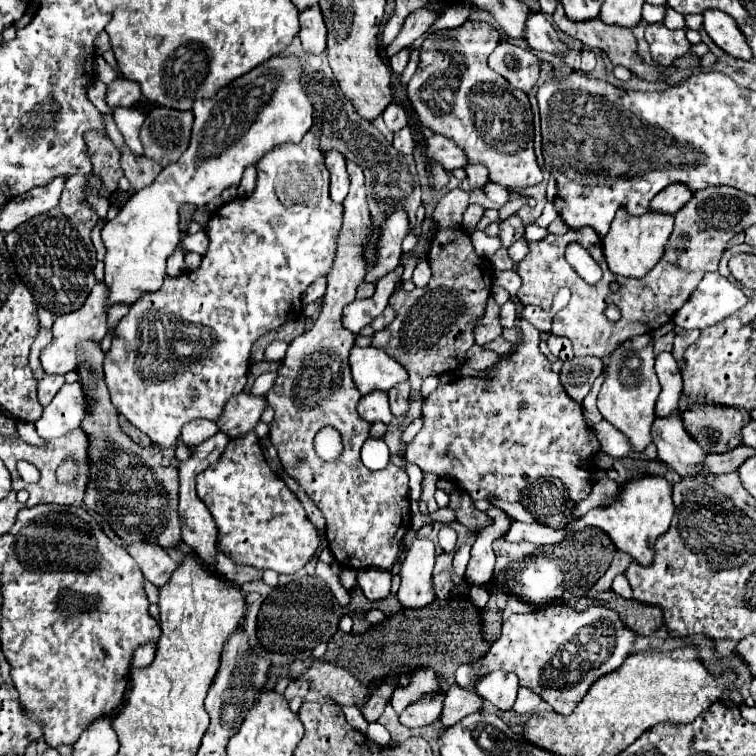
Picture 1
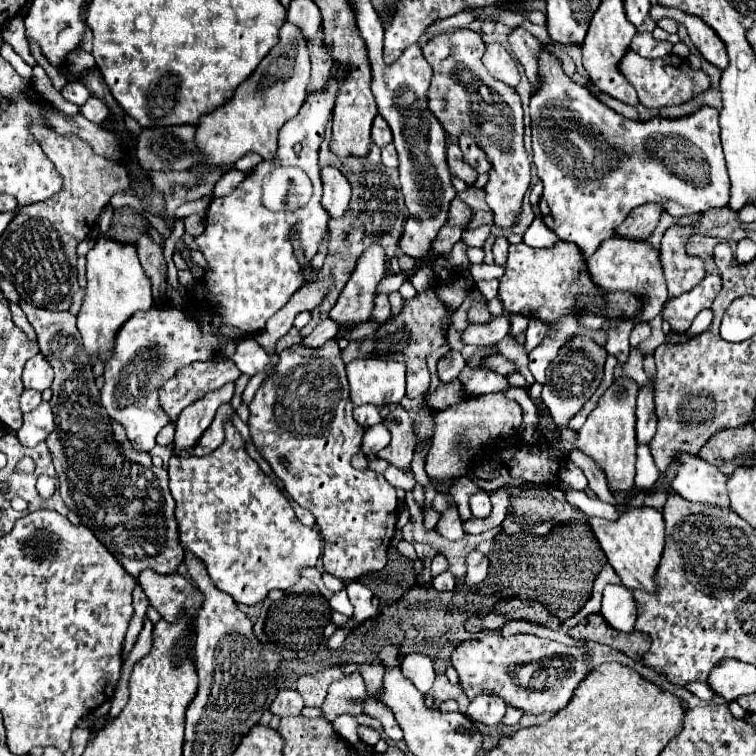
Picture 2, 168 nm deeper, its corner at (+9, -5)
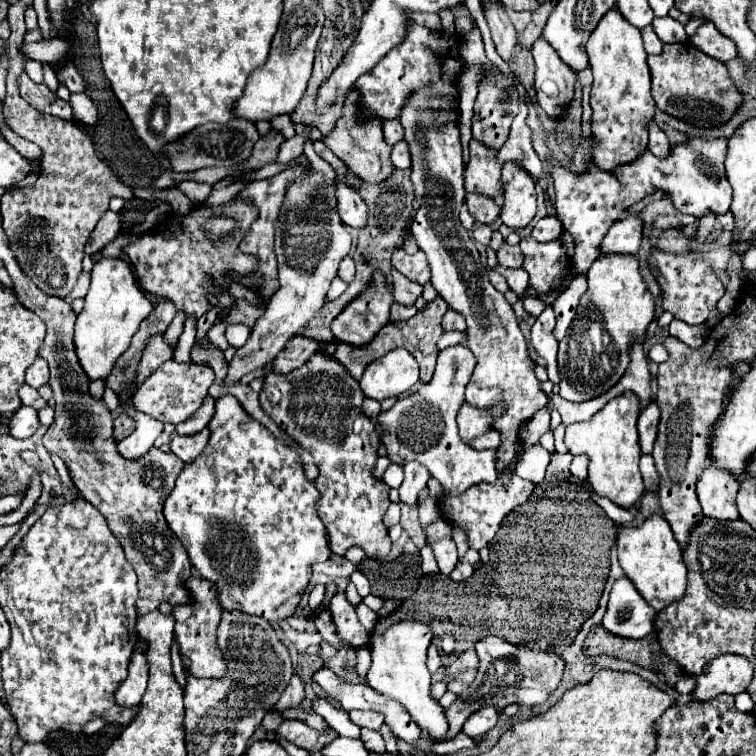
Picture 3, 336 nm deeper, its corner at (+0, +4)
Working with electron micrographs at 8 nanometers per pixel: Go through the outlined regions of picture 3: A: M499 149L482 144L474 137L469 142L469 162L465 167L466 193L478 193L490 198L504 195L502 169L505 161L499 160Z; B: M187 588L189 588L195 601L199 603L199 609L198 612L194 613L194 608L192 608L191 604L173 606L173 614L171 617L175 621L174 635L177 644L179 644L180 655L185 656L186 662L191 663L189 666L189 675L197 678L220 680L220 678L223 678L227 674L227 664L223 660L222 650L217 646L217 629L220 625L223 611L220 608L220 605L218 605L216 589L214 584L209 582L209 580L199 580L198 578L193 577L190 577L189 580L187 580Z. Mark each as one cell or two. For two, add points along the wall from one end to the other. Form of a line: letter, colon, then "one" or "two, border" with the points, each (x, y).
A: one
B: one

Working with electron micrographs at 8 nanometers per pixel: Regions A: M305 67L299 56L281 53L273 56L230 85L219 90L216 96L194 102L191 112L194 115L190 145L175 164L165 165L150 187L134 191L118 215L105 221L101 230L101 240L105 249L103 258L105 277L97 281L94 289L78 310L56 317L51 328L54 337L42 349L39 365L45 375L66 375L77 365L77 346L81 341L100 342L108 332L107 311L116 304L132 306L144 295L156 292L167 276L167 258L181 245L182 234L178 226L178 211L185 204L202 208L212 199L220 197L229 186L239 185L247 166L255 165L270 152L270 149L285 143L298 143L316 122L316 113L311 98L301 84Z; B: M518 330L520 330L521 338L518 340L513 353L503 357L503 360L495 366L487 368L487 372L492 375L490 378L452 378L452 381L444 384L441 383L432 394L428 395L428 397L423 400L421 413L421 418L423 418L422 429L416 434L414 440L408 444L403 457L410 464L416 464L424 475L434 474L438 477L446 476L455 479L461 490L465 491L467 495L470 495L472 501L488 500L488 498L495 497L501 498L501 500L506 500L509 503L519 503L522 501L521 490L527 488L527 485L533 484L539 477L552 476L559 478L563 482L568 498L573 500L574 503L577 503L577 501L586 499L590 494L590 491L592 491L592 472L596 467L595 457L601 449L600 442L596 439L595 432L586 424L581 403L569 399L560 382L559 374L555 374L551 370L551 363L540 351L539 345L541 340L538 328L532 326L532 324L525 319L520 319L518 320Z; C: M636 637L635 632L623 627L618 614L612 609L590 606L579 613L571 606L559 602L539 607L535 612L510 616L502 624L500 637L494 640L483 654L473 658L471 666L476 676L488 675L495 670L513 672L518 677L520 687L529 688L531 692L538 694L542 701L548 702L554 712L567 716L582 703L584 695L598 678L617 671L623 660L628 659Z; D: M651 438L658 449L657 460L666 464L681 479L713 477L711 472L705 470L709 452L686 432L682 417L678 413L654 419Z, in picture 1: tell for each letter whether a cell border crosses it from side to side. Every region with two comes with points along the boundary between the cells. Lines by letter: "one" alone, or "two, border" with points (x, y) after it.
A: two, border (104, 280), (106, 305), (108, 307)
B: one
C: one
D: one

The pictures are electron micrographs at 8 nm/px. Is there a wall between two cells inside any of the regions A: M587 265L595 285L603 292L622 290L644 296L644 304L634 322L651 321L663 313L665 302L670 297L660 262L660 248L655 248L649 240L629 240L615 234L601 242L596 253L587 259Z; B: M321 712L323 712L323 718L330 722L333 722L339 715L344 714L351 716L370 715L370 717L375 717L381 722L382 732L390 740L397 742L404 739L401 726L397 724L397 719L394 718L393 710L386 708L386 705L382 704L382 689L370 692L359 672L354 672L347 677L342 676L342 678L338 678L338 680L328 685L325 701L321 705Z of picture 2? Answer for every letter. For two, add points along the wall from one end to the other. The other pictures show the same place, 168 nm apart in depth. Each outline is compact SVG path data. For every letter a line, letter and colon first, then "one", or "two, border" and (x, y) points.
A: one
B: two, border (381, 703), (369, 699), (364, 704), (364, 713)

